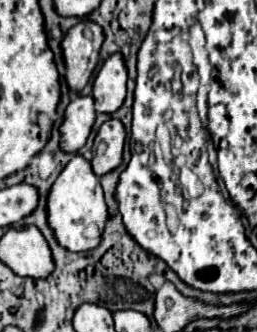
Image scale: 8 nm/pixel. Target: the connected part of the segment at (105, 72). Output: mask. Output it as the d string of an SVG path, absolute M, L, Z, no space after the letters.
M113 53L101 67L93 87L95 109L99 113L115 113L127 93L127 65L119 53Z

